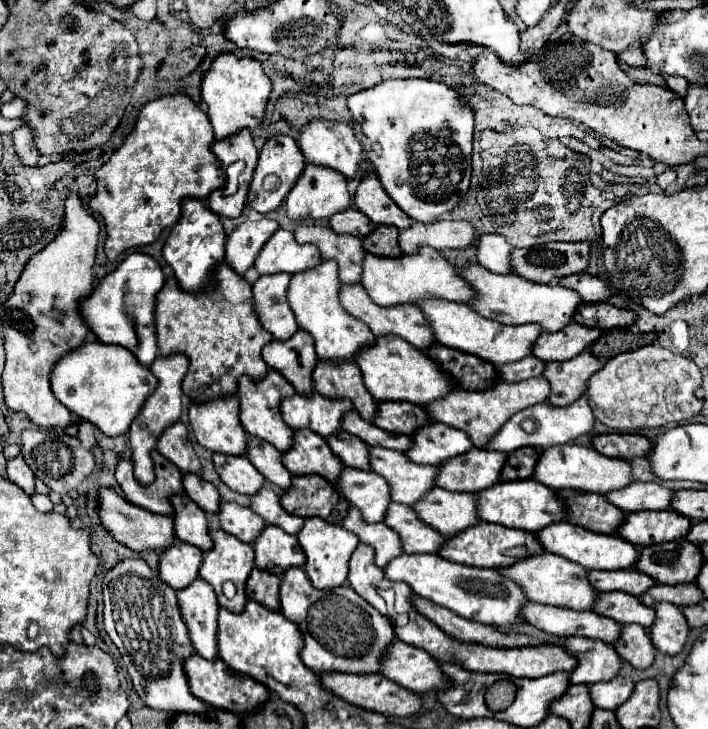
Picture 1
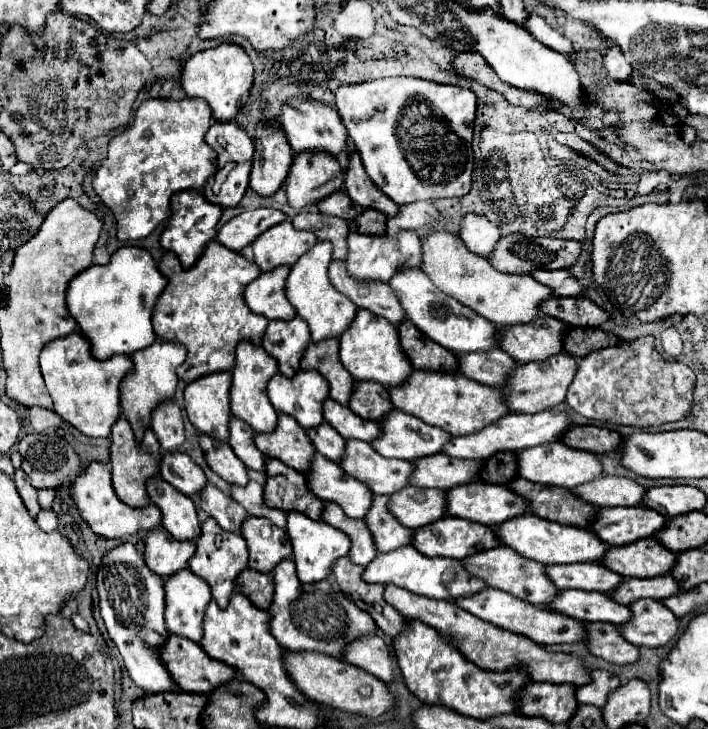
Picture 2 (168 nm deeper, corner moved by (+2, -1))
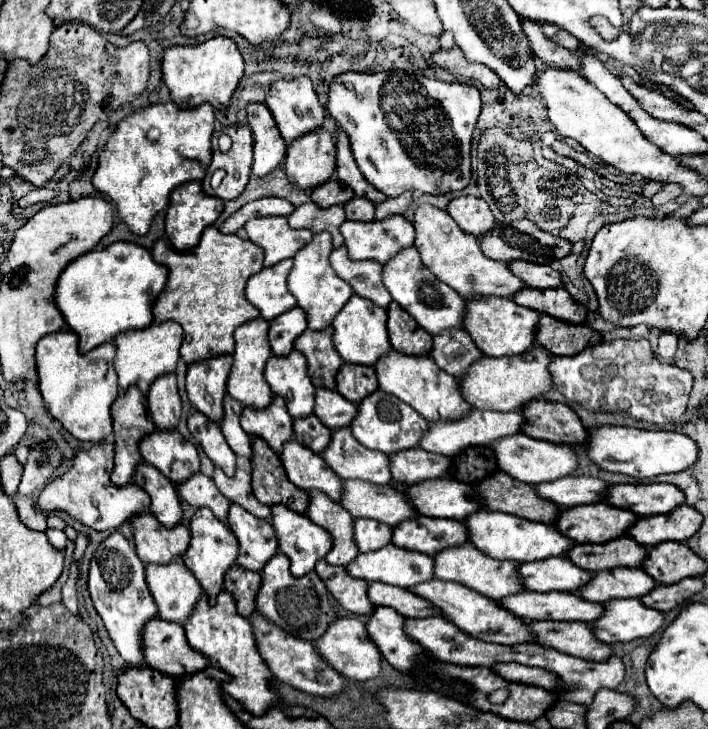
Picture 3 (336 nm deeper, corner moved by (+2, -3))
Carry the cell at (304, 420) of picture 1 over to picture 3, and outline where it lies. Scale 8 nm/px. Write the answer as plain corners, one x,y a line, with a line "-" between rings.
292,352
284,358
270,356
264,378
276,396
286,400
286,408
292,418
304,418
314,412
312,380
308,380
308,362
300,352

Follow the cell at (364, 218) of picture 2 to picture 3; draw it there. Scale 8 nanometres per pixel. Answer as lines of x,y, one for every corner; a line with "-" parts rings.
352,198
346,206
346,220
356,222
372,222
374,220
374,204
366,198

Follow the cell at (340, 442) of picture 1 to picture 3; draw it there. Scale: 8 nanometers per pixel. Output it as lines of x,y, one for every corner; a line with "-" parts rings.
314,414
308,418
294,420
294,434
302,446
314,450
316,454
322,452
332,440
330,428
326,428

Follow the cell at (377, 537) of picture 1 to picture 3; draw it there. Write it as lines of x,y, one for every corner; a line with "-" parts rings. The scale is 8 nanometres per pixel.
308,492
308,494
310,494
310,506
306,510
306,516
314,524
328,530
334,540
334,546
326,556
328,564
334,566
350,564
360,554
356,548
354,528
352,528
354,516
344,506
336,504
334,500
328,500
324,492

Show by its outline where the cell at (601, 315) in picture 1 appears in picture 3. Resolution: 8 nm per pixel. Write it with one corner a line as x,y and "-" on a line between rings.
524,288
514,296
514,302
526,308
532,308
540,314
548,314
572,324
584,324
588,314
586,306
572,300
564,288
556,288
556,290

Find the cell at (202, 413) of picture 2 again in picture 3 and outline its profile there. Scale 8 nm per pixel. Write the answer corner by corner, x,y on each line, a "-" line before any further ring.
220,356
218,360
204,360
190,364
186,372
186,392
192,408
204,414
208,420
220,424
224,418
226,380
230,374
232,356

